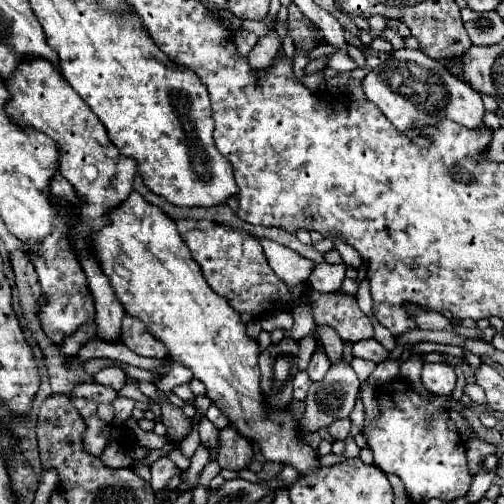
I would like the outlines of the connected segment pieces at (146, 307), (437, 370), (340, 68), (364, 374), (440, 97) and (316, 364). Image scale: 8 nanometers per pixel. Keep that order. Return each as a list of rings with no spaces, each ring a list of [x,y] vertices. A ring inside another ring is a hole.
[[[131,192],[129,198],[109,214],[109,220],[111,224],[107,224],[93,236],[91,246],[95,248],[95,256],[99,256],[99,262],[103,262],[103,272],[111,276],[111,284],[115,284],[115,294],[119,296],[125,312],[141,318],[147,324],[147,328],[167,346],[169,358],[173,362],[181,362],[193,370],[195,378],[199,378],[207,386],[207,398],[211,400],[211,404],[215,404],[229,418],[229,422],[239,428],[243,436],[259,442],[261,452],[267,460],[291,464],[299,470],[299,474],[315,472],[319,466],[319,456],[299,438],[291,412],[267,412],[267,406],[263,404],[259,388],[257,342],[245,334],[243,322],[235,316],[235,310],[227,304],[227,300],[223,300],[211,290],[211,286],[207,286],[203,274],[199,272],[199,266],[189,254],[189,248],[183,244],[175,222],[157,206],[149,204],[139,192]]]
[[[423,364],[421,382],[431,394],[451,394],[455,388],[455,370],[447,364]]]
[[[337,50],[337,52],[329,54],[329,64],[327,66],[337,70],[337,72],[351,72],[351,70],[357,68],[357,62],[347,52],[339,52]]]
[[[353,358],[351,360],[351,368],[355,370],[355,374],[357,374],[357,378],[363,382],[363,380],[367,380],[369,376],[371,376],[371,372],[375,370],[375,364],[373,362],[369,362],[369,360],[361,360],[361,358]]]
[[[397,50],[375,70],[363,78],[363,92],[367,100],[379,106],[387,120],[405,132],[407,126],[427,126],[443,118],[455,120],[467,128],[475,128],[483,120],[481,94],[475,92],[467,82],[455,78],[439,60],[425,56],[421,50]]]
[[[317,350],[309,362],[309,368],[307,368],[307,374],[311,378],[311,382],[317,382],[321,378],[325,378],[329,370],[329,360],[327,360],[327,354],[323,350]]]

